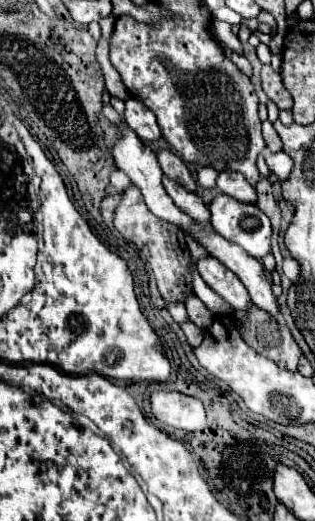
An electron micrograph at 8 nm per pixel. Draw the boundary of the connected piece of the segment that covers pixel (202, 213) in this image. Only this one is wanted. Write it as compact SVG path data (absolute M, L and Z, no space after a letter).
M163 176L163 186L167 190L167 194L173 198L173 202L183 210L187 212L191 218L195 218L199 224L205 224L209 222L209 208L203 204L203 200L193 194L193 192L187 192L185 188L181 188L177 182L173 182L171 178Z

